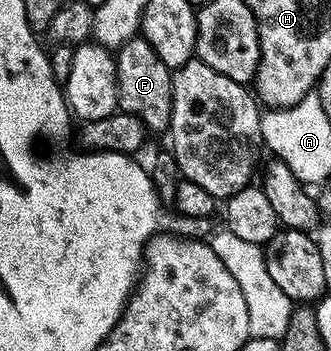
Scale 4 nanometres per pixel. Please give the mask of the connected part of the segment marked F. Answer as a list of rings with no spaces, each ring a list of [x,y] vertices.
[[[135,36],[119,47],[118,63],[118,110],[132,114],[146,125],[147,131],[165,131],[172,116],[172,72],[156,54],[156,48],[148,40]]]

